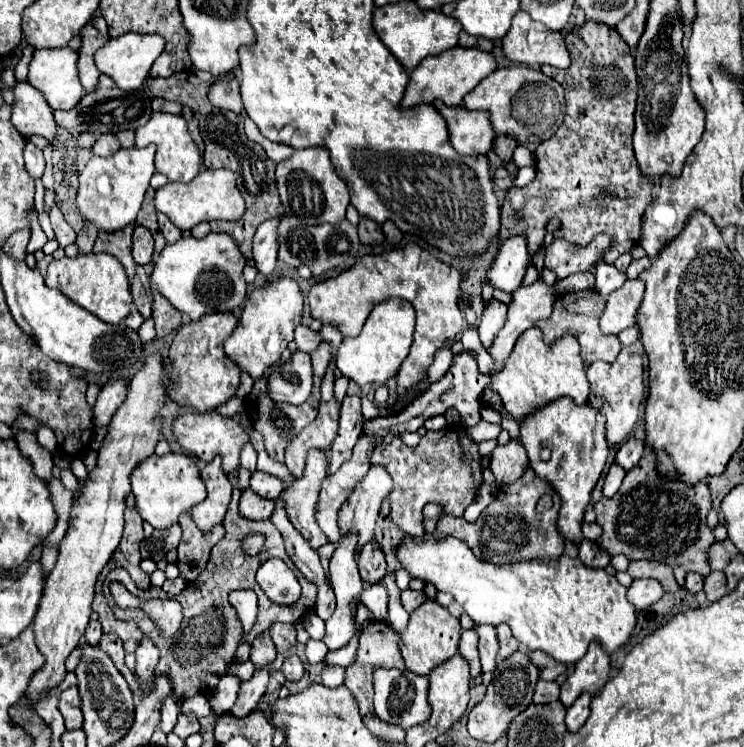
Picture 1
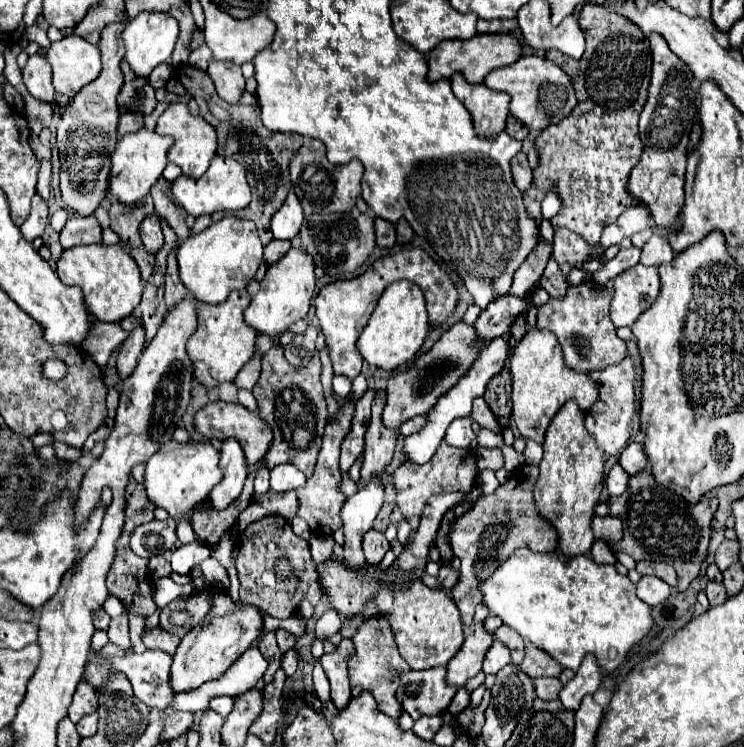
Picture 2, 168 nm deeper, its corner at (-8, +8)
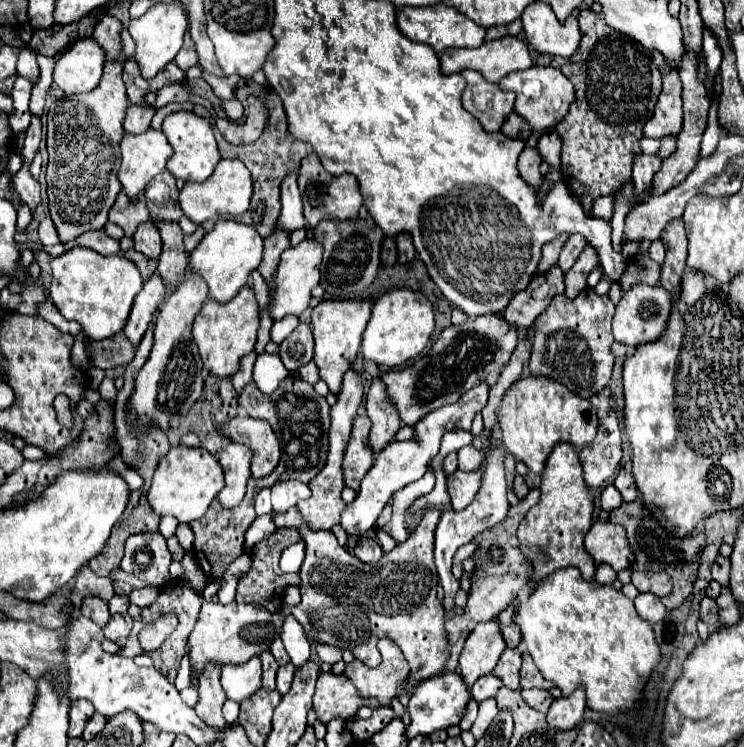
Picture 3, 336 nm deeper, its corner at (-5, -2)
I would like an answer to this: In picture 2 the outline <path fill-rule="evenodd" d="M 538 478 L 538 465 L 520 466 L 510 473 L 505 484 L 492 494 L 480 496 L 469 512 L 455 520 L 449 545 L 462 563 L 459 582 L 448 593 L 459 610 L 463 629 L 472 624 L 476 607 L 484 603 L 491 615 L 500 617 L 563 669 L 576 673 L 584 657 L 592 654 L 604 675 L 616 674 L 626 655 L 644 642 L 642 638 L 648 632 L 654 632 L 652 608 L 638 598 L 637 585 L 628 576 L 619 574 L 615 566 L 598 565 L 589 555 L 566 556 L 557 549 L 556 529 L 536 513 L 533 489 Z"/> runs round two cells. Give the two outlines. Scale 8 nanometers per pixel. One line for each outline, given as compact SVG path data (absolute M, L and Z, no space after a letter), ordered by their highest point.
M538 465L520 466L510 473L505 484L500 485L492 494L480 496L473 508L458 517L451 526L449 545L453 555L460 558L462 563L459 582L448 593L459 610L463 629L472 624L476 607L483 604L479 584L507 562L511 554L525 548L538 553L557 549L556 529L536 513L533 489L538 478Z
M519 549L479 584L479 590L491 615L500 617L504 624L516 630L525 641L548 653L563 669L575 673L584 657L592 654L604 675L616 674L626 655L644 642L642 638L648 636L648 632L654 632L652 608L638 598L637 585L628 576L619 574L615 566L598 565L589 555L570 557L560 549L547 553Z

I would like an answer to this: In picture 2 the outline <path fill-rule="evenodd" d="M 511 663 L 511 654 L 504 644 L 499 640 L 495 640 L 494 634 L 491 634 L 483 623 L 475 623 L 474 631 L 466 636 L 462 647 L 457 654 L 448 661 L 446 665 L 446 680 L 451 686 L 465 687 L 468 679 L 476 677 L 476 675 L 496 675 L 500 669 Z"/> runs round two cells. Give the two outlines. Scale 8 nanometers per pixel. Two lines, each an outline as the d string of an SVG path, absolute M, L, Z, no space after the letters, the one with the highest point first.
M475 623L472 634L465 637L464 643L462 643L460 650L458 650L457 654L452 657L446 665L446 680L448 681L448 684L451 686L456 686L459 689L460 687L465 687L468 679L472 679L472 677L480 675L484 658L486 657L489 648L492 646L494 639L494 634L491 634L483 623Z
M494 639L484 658L481 674L482 676L496 675L500 669L509 663L511 663L511 654L508 648L500 643L499 640Z

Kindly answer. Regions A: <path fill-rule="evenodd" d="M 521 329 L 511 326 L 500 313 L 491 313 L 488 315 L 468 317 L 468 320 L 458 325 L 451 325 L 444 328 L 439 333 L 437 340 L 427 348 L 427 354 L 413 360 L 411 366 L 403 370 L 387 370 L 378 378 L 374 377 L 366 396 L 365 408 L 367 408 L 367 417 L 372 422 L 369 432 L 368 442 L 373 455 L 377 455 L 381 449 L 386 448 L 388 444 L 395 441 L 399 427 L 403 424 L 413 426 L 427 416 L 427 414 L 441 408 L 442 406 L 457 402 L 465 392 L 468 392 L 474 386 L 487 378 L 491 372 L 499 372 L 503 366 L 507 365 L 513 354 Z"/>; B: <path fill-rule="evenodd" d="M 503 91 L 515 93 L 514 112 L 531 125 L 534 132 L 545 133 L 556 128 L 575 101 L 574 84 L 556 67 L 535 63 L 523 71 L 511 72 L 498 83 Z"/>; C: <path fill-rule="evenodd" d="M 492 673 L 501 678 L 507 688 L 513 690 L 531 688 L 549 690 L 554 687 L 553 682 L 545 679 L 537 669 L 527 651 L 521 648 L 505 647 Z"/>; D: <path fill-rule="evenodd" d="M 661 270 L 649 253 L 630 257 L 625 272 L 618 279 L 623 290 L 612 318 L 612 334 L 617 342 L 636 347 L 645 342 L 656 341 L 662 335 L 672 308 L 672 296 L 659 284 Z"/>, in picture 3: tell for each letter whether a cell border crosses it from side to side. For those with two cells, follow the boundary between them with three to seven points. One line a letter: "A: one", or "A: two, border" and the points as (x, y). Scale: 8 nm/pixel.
A: two, border (381, 377), (380, 379), (385, 386), (385, 393), (403, 423)
B: one
C: two, border (521, 650), (520, 669), (520, 688)
D: two, border (658, 284), (637, 283), (623, 291)

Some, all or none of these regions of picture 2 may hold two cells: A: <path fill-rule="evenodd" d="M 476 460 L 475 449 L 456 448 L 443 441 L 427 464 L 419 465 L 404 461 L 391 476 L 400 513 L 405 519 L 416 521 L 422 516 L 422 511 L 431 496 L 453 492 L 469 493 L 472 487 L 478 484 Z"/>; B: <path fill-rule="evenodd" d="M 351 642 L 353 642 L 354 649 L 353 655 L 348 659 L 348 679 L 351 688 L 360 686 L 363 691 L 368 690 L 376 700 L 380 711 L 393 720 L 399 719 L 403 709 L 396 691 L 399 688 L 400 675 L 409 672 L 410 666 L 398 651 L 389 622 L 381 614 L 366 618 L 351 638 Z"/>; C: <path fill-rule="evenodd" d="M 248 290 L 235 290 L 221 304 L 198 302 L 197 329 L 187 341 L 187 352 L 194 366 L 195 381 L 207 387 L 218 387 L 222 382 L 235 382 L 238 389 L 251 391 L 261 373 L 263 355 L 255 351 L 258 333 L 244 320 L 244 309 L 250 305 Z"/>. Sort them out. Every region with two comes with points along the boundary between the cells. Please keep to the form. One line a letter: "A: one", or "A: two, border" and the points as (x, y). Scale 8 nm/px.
A: one
B: one
C: two, border (254, 350), (244, 365), (233, 380)

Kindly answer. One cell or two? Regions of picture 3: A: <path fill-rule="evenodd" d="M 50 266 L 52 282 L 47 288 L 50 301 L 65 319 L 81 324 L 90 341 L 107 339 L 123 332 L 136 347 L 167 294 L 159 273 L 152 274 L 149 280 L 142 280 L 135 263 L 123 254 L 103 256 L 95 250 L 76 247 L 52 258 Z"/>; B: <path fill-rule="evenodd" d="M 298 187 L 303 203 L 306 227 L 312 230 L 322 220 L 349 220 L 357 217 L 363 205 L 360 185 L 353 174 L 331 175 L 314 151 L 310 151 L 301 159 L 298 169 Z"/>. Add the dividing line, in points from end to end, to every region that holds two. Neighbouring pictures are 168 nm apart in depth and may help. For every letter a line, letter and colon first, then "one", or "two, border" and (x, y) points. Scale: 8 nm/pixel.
A: two, border (144, 281), (142, 288), (133, 299), (122, 331)
B: one

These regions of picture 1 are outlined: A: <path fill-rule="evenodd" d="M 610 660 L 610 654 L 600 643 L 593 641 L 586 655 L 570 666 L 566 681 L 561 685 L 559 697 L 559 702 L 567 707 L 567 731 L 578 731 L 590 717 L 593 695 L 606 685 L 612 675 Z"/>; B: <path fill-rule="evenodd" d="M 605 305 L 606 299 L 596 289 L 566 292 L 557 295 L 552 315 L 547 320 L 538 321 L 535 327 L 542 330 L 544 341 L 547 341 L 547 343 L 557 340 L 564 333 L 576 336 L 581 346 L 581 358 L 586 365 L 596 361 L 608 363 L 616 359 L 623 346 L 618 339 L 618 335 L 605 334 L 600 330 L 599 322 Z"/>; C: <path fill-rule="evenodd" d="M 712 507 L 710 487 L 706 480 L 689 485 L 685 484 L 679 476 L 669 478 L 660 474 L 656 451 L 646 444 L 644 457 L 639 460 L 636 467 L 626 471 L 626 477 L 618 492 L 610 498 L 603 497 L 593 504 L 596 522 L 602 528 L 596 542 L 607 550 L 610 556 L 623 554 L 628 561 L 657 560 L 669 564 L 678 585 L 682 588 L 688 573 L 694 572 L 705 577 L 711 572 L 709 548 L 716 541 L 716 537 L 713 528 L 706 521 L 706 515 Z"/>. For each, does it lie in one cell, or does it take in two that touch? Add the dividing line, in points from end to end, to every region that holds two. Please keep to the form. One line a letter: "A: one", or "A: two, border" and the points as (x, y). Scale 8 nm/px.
A: two, border (593, 694), (590, 691), (582, 691), (569, 707)
B: one
C: one

